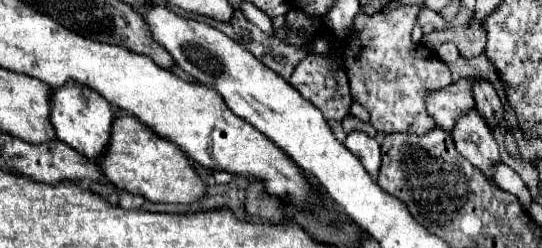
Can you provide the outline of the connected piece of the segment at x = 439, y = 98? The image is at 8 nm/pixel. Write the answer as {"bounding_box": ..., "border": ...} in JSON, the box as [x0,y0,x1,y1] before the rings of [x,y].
{"bounding_box":[426,78,474,132],"border":[[[460,78],[458,82],[446,86],[444,90],[436,90],[436,94],[428,94],[426,98],[428,114],[432,114],[436,124],[446,132],[452,132],[452,126],[462,112],[474,108],[470,84],[472,78]]]}

